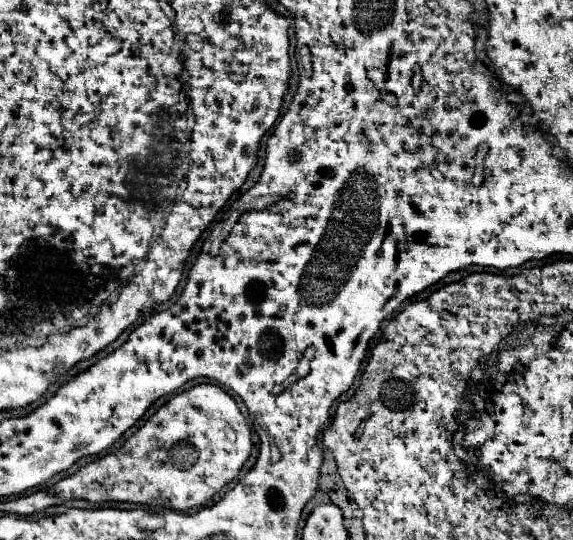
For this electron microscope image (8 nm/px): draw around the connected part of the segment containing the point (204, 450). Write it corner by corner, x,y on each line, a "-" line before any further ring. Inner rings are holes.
212,383
196,385
174,395
116,453
88,463
50,489
18,497
18,515
32,515
58,505
58,497
60,501
86,499
92,503
128,501
174,511
196,509
238,475
250,457
250,449
250,427
234,397

